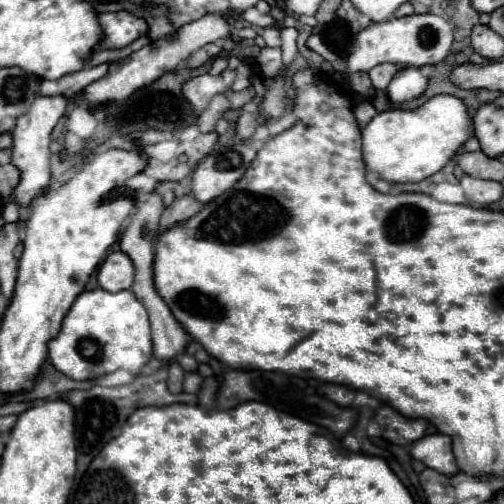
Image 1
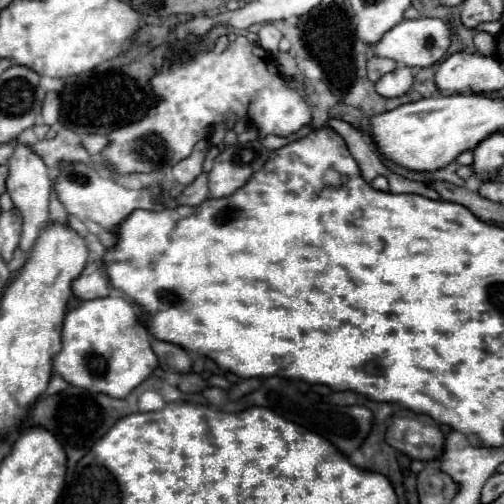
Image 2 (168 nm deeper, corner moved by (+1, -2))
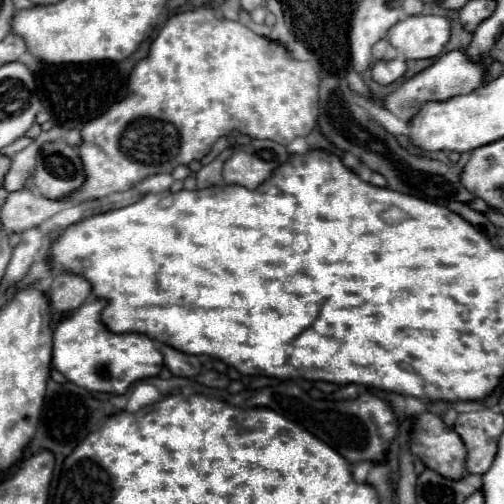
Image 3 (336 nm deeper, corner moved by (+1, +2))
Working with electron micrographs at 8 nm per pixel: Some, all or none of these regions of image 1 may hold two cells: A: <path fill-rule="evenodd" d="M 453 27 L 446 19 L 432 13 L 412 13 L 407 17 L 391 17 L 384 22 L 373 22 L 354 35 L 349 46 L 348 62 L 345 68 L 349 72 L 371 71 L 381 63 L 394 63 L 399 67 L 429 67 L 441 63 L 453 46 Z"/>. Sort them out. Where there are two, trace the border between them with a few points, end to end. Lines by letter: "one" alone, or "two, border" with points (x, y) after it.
A: one

